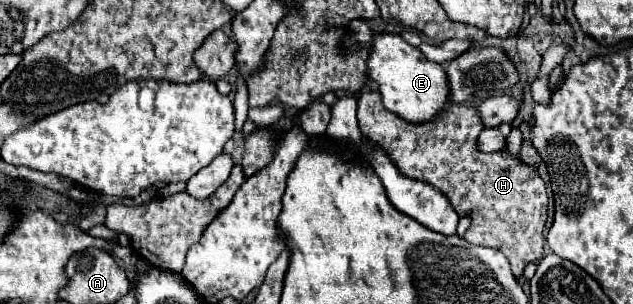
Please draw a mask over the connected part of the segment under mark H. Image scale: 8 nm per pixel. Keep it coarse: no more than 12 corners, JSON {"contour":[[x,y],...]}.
{"contour":[[359,98],[363,138],[471,218],[517,278],[541,260],[535,166],[479,152],[477,108],[409,124]]}

